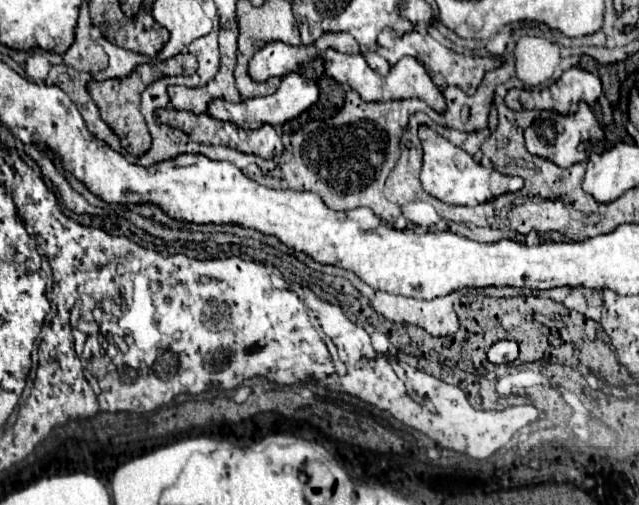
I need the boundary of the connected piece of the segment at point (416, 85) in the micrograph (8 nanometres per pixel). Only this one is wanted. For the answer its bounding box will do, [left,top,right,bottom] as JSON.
[324,50,447,114]

